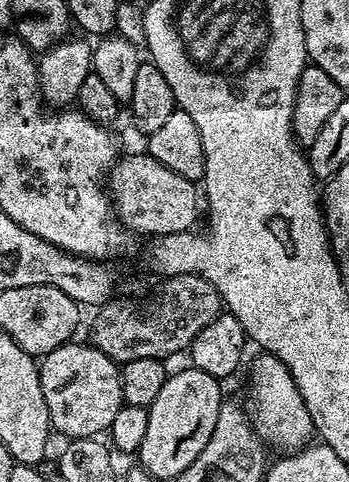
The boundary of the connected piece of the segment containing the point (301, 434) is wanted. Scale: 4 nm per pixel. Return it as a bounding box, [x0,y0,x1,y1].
[248,352,314,454]

